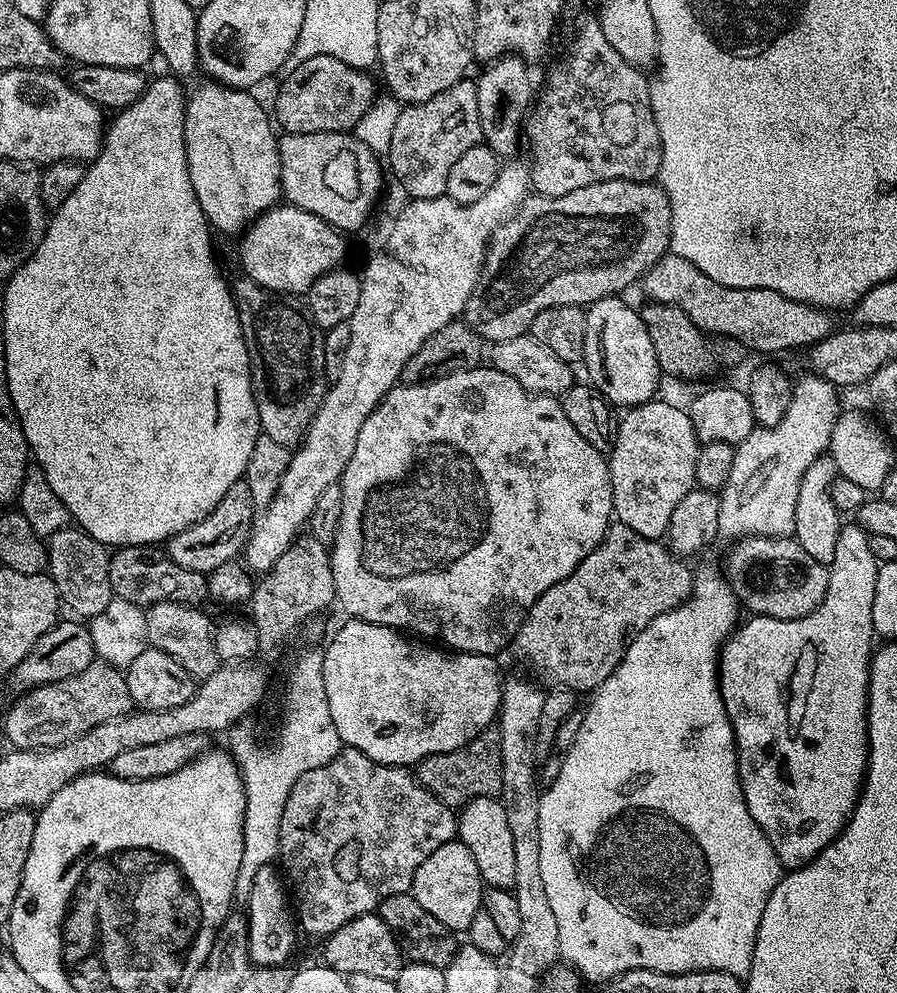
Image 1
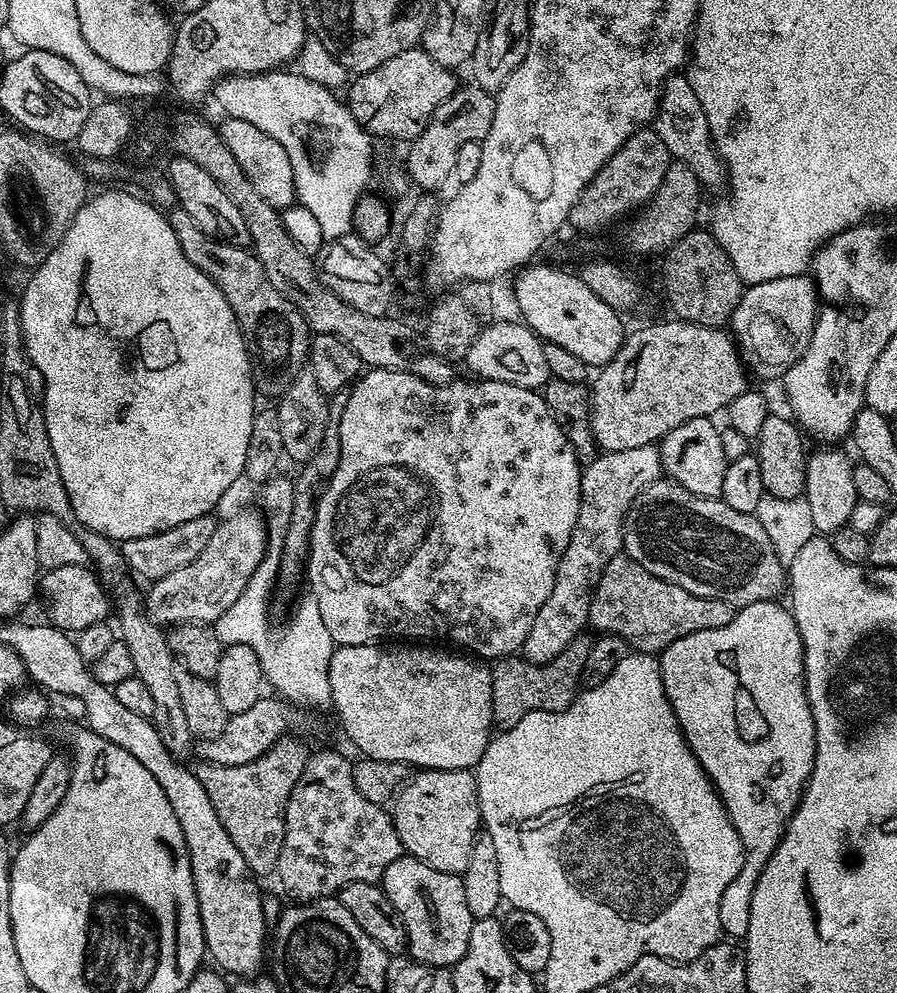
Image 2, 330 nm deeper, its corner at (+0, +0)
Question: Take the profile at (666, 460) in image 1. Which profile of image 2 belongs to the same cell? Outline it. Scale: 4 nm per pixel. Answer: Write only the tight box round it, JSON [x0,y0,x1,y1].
[659,417,728,496]

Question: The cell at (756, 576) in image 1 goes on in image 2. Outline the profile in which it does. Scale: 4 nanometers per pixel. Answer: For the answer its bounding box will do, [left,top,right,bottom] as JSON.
[622,478,786,610]

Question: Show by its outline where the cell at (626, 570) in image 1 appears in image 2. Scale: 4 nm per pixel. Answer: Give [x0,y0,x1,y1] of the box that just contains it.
[588,554,733,654]

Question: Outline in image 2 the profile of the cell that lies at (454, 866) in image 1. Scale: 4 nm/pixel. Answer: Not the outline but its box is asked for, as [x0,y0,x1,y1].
[382,854,473,969]

